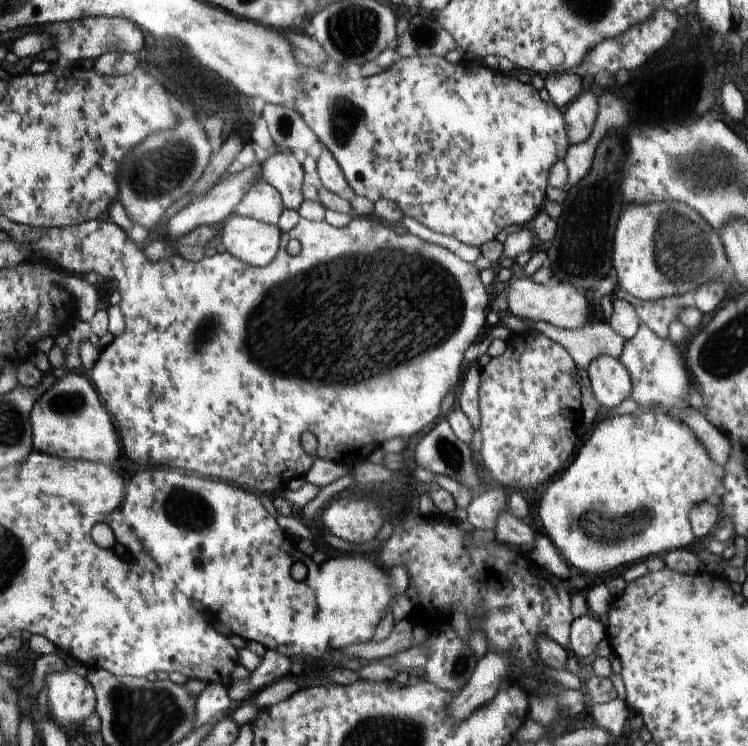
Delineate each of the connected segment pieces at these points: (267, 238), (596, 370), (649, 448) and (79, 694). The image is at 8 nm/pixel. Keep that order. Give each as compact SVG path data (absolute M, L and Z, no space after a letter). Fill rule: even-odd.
M232 214L222 225L220 236L230 254L254 267L264 267L280 252L284 234L278 226Z
M602 354L594 358L586 370L594 398L600 404L613 408L630 396L632 378L620 359Z
M648 410L624 415L612 415L594 427L594 430L590 432L590 438L580 444L575 457L570 461L570 466L567 466L564 472L558 475L558 478L554 478L554 482L548 482L548 484L542 486L540 520L546 529L550 542L570 567L576 569L577 573L602 574L602 572L614 570L618 566L626 566L626 564L632 564L632 562L640 563L640 560L648 559L648 556L656 556L656 554L664 554L664 552L669 553L672 550L690 546L690 542L694 540L695 536L692 534L692 522L688 522L688 510L692 511L694 506L698 506L700 502L718 500L719 494L724 492L722 471L710 457L702 442L688 428L688 425L677 418L670 418L668 414L661 411L652 412Z
M56 670L46 676L48 706L54 720L68 730L70 724L82 724L90 718L97 706L97 695L92 684L84 676L76 676L78 670Z

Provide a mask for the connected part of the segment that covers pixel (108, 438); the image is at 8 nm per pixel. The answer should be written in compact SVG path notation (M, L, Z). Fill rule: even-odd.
M68 374L58 379L40 398L33 410L36 448L44 454L72 460L94 460L112 464L118 456L118 436L96 390L86 376Z

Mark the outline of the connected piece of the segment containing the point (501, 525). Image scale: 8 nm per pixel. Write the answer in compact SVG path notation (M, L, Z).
M507 509L498 516L494 530L498 543L517 545L526 553L533 551L536 546L534 532L523 521L514 518Z

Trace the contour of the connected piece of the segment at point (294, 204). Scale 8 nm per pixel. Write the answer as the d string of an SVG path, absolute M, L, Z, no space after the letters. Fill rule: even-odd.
M277 148L276 152L260 164L261 178L270 183L282 198L286 209L297 211L304 201L302 183L305 178L302 163L292 151Z

